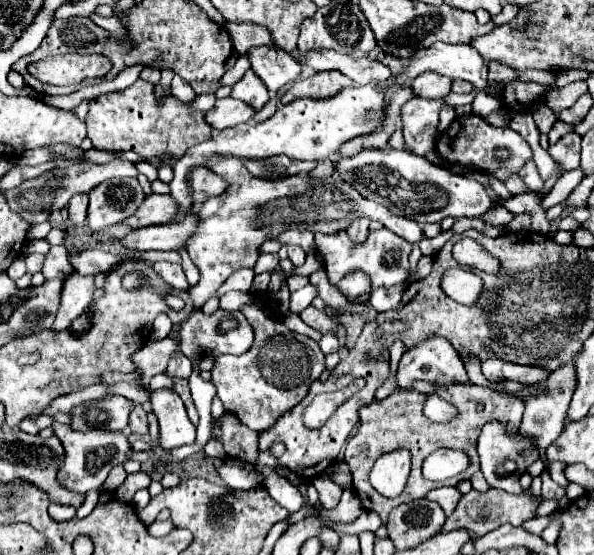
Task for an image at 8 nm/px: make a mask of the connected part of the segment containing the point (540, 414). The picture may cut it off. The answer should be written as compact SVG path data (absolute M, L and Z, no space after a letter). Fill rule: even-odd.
M566 363L558 371L550 373L548 379L540 381L538 385L528 387L520 395L514 395L514 397L518 397L524 403L524 415L522 415L522 423L520 423L520 435L524 435L526 439L532 441L532 445L540 453L540 459L548 468L551 478L563 488L566 488L570 484L564 474L566 464L558 461L548 461L546 455L544 455L544 449L562 433L562 423L564 423L564 417L566 417L566 411L568 411L568 405L570 405L574 389L576 389L576 369L574 369L574 363Z

